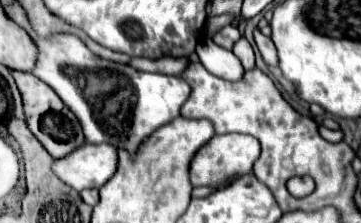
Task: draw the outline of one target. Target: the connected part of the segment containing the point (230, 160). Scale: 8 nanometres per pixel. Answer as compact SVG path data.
M214 135L204 147L196 151L190 161L190 183L192 187L224 187L240 175L252 171L256 157L260 155L260 143L250 135Z

